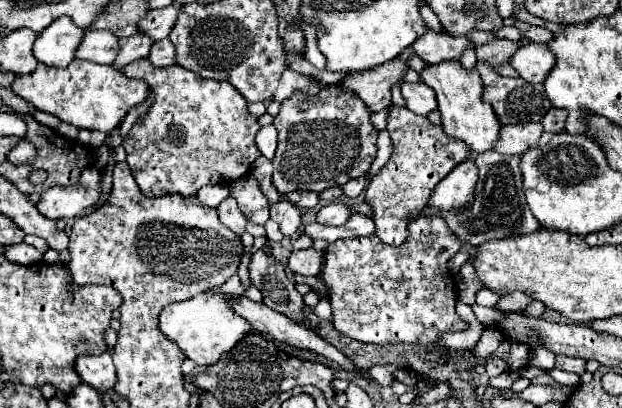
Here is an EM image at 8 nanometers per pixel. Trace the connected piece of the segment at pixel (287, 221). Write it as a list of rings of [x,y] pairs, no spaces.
[[[279,200],[271,204],[271,220],[275,220],[285,236],[293,236],[301,226],[301,214],[297,206],[293,206],[289,200]]]

